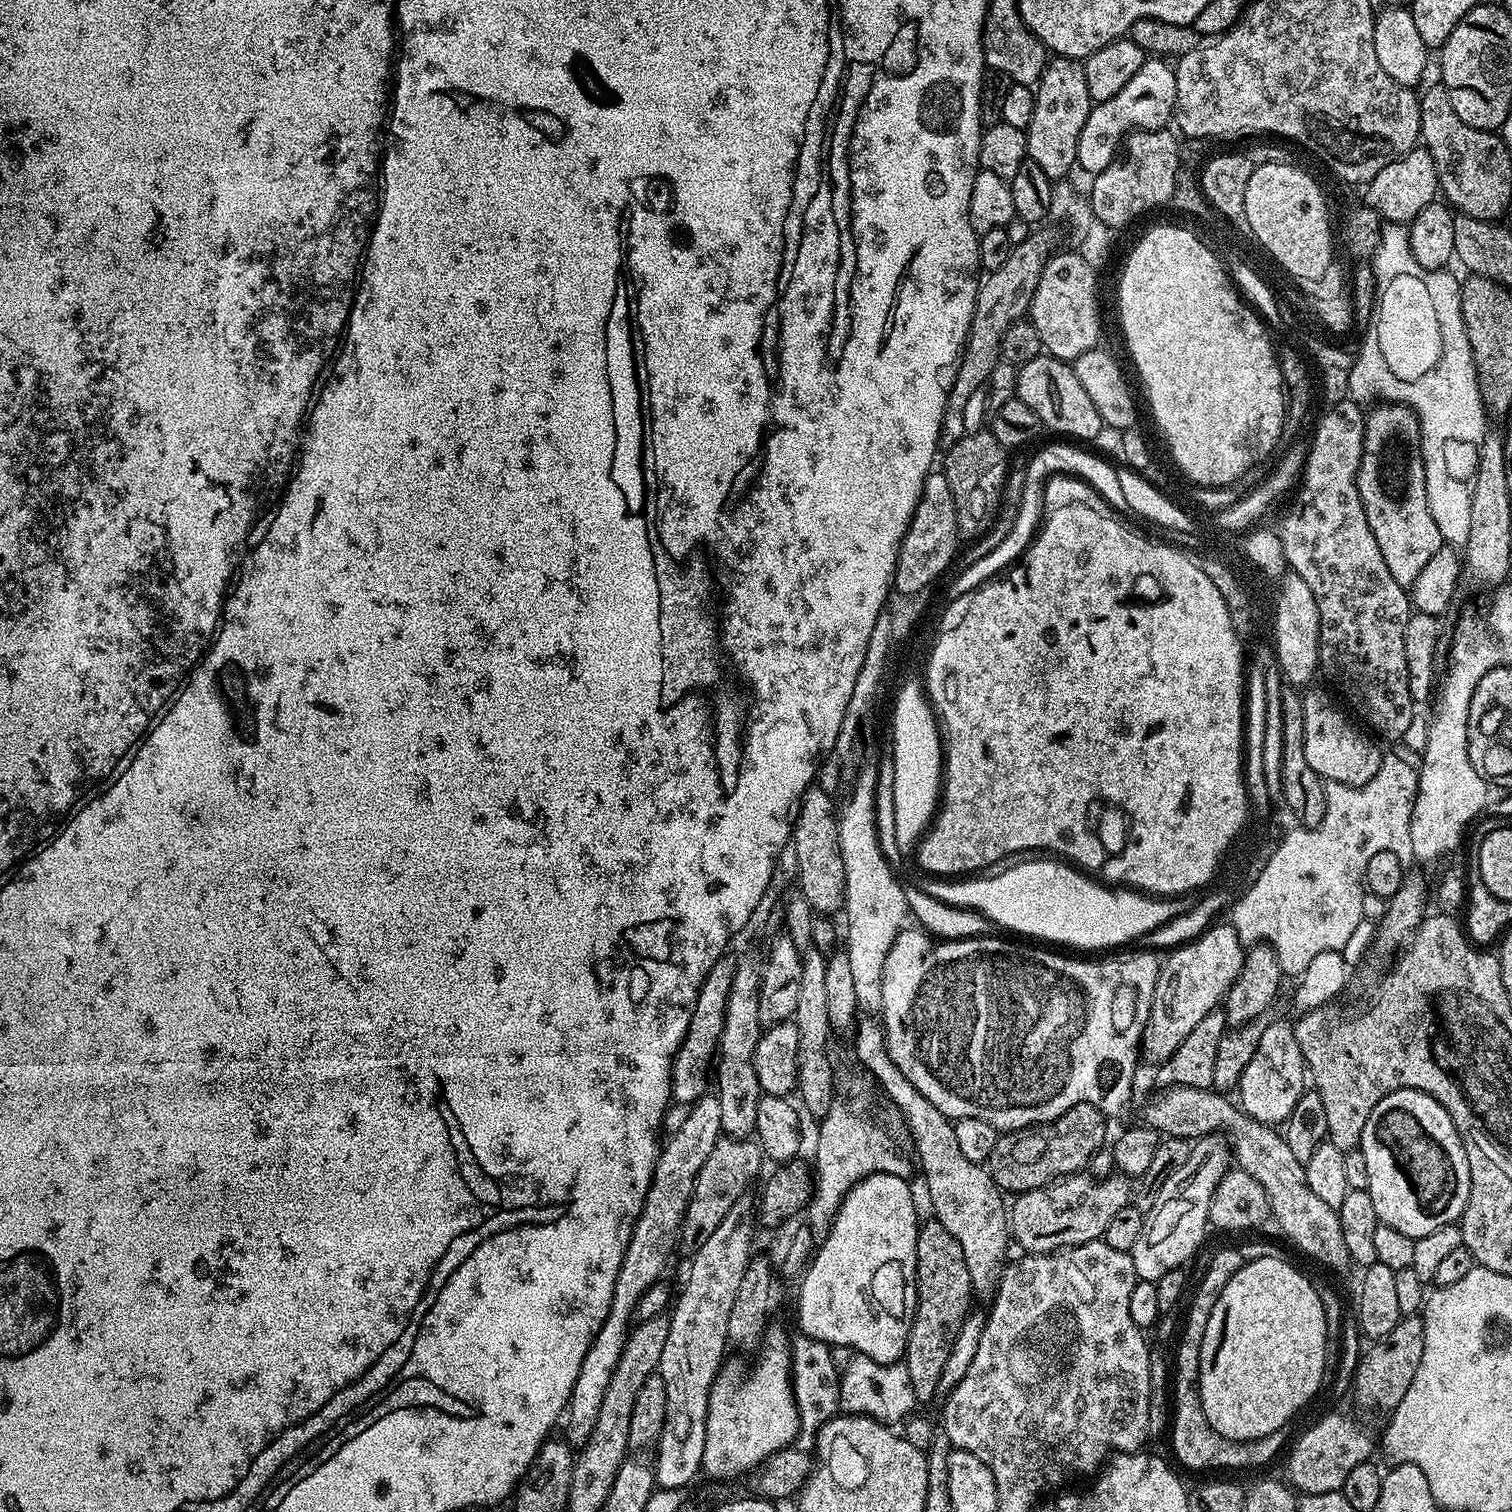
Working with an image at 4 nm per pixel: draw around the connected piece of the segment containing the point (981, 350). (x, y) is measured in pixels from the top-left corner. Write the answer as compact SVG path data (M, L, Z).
M1029 235L1026 242L1015 245L1006 258L1006 263L998 266L998 270L987 273L979 281L974 302L974 318L970 322L968 341L964 351L955 365L956 381L951 381L948 388L948 401L944 407L944 422L942 425L942 440L945 445L957 444L964 435L964 411L976 391L983 389L988 382L988 375L994 370L996 361L1000 359L1000 343L1002 334L1010 330L1015 320L1025 319L1032 307L1032 295L1038 284L1038 278L1044 269L1044 262L1049 255L1048 240L1044 236Z

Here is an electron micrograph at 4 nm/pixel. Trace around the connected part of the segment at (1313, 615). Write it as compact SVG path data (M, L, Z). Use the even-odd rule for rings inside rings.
M1288 574L1279 581L1278 591L1276 594L1276 620L1272 622L1272 634L1274 637L1274 643L1276 646L1276 663L1278 665L1279 671L1282 673L1284 671L1284 676L1289 680L1289 685L1300 686L1296 684L1308 684L1313 683L1312 675L1317 675L1318 669L1320 667L1320 643L1318 642L1318 630L1320 629L1320 619L1318 618L1318 602L1314 602L1314 594L1310 594L1310 586L1306 586L1306 582L1302 582L1302 578L1298 578L1295 574Z

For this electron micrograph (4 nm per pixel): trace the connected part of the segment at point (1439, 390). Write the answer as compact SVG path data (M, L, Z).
M1388 222L1383 226L1385 228L1380 232L1376 256L1371 257L1378 297L1376 313L1372 315L1372 322L1363 333L1365 336L1360 344L1360 353L1355 353L1352 361L1347 395L1357 402L1373 399L1372 401L1407 404L1419 418L1430 514L1434 514L1434 523L1449 545L1464 546L1467 545L1470 534L1470 502L1474 494L1478 454L1486 435L1486 407L1471 351L1466 350L1458 280L1451 276L1451 271L1430 270L1414 262L1405 225Z

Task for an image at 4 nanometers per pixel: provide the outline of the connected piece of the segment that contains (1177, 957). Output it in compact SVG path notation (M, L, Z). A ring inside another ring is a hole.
M1213 923L1201 935L1188 943L1173 947L1163 961L1160 975L1156 977L1152 1006L1148 1010L1148 1023L1144 1026L1142 1041L1143 1063L1159 1066L1166 1063L1170 1054L1182 1046L1182 1038L1206 1018L1217 1011L1224 997L1238 978L1244 961L1245 945L1241 944L1236 929L1231 923Z

